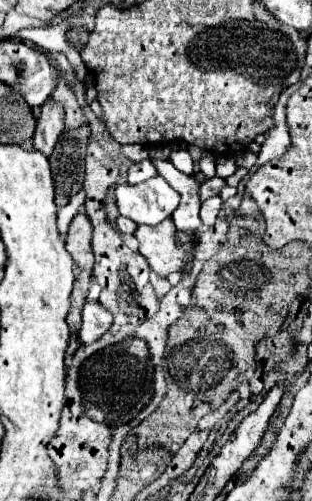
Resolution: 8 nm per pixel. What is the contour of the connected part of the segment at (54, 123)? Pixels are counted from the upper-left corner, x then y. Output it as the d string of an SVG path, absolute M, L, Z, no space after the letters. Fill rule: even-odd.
M47 101L41 107L41 115L37 119L37 129L35 129L35 137L33 137L33 147L41 153L45 153L45 157L51 157L53 147L57 143L57 139L63 133L63 121L61 121L61 107L53 101Z

